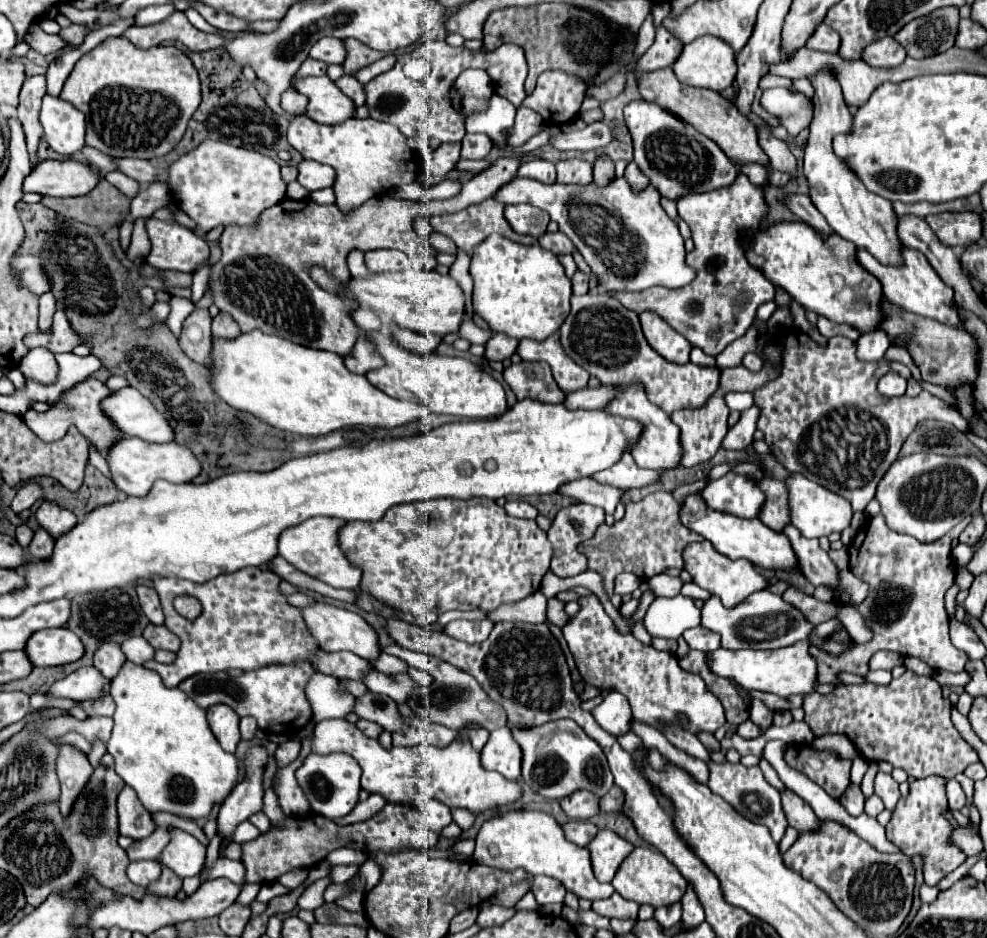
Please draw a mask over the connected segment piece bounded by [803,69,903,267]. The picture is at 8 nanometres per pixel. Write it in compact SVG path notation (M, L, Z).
M821 69L815 75L809 75L809 81L815 89L815 119L809 127L809 141L805 147L805 163L803 173L811 187L811 201L819 209L819 213L827 219L829 227L841 235L843 239L855 243L857 249L867 249L879 263L883 265L895 265L903 267L903 243L897 235L897 213L893 209L893 203L867 191L855 175L839 163L839 157L835 157L831 149L831 141L835 135L851 129L851 113L847 109L847 103L843 101L841 85L831 69Z

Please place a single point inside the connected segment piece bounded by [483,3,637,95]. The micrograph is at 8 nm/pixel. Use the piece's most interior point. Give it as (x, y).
(557, 36)

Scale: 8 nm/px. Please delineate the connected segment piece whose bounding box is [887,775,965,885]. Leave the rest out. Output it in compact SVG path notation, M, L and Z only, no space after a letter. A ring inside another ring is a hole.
M929 775L925 779L911 783L911 793L899 799L893 817L887 825L887 839L895 843L905 855L921 855L923 857L923 879L927 885L937 885L947 873L959 867L965 861L963 851L955 843L951 843L953 825L945 819L947 795L945 795L947 779L941 775Z

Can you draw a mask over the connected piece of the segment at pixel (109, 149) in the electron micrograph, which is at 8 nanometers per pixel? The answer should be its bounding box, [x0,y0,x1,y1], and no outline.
[59,37,201,159]

